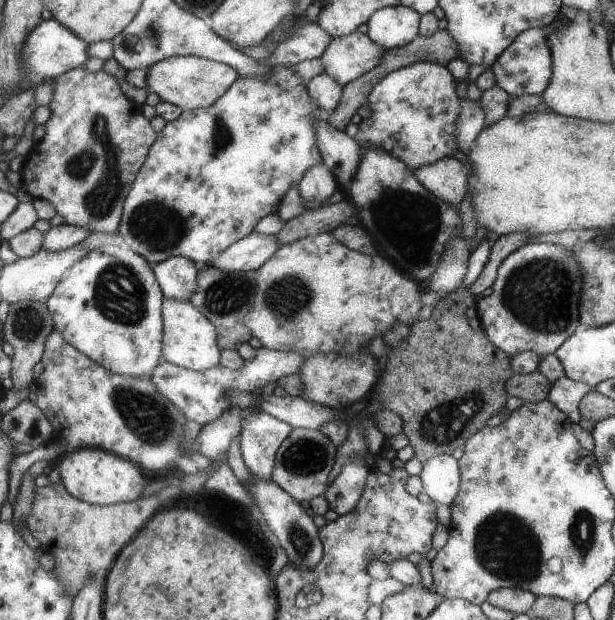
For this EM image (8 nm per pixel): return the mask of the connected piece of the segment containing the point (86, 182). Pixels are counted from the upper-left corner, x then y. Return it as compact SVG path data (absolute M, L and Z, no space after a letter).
M84 66L75 67L50 85L55 90L49 103L52 112L20 172L23 190L34 200L53 202L63 223L89 227L90 233L117 233L124 202L158 131L145 118L143 104L128 98L119 80L102 68L89 72Z

